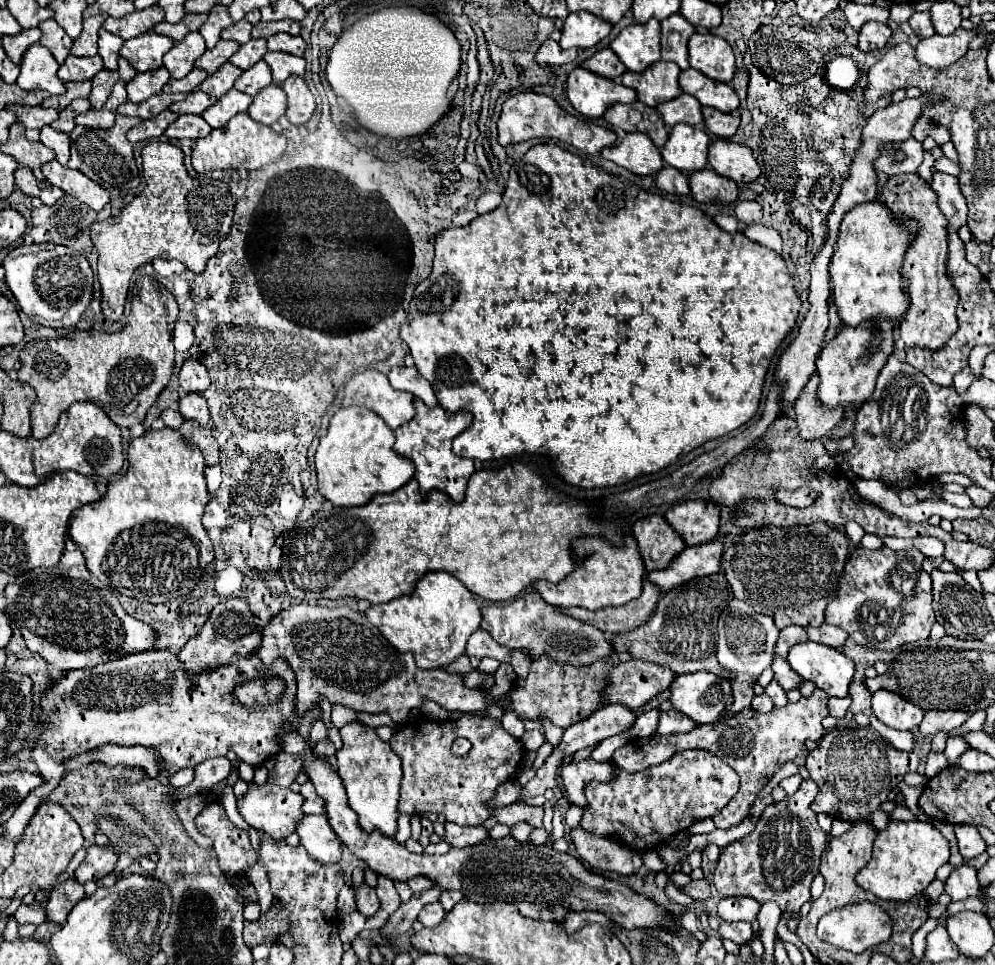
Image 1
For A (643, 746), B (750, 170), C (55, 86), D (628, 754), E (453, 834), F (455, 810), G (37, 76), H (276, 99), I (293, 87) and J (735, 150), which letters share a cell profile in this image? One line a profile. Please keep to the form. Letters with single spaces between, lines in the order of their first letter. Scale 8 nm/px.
A D
B J
C G
E
F
H
I

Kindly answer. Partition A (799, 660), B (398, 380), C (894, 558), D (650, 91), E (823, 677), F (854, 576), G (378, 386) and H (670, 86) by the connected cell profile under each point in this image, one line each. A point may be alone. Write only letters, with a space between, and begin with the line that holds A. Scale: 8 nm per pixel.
A E
B
C F
D H
G

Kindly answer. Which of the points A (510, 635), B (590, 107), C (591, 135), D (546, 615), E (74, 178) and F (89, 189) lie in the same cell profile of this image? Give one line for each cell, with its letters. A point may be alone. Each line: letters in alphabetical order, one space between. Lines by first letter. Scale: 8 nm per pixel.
A D
B
C
E F

